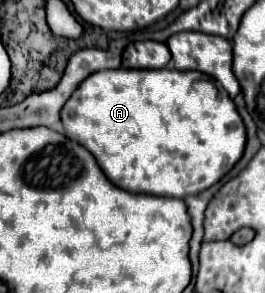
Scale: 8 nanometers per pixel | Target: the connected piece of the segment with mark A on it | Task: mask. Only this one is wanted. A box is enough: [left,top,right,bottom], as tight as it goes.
[62,69,246,197]

